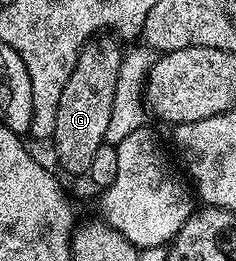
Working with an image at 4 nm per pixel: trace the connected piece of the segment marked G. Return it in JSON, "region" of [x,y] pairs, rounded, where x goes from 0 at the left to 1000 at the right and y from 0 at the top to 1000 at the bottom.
{"region":[[[424,130],[360,169],[356,188],[331,207],[331,238],[314,238],[314,268],[297,268],[280,345],[263,345],[263,379],[246,391],[246,456],[229,467],[212,563],[237,579],[242,621],[305,674],[352,678],[373,663],[403,579],[415,575],[415,559],[445,552],[449,483],[466,483],[466,421],[483,421],[483,345],[500,345],[500,268],[521,234],[513,157],[487,134]]]}

